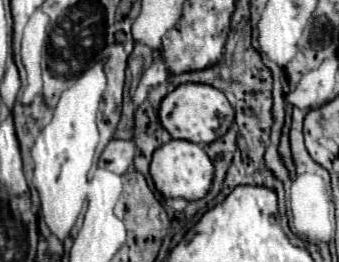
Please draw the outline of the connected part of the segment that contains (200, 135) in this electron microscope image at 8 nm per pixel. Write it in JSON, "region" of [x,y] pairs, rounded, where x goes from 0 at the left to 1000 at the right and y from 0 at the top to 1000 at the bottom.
{"region":[[[546,317],[481,370],[469,408],[469,454],[510,531],[546,531],[563,546],[611,553],[670,508],[687,462],[687,416],[646,340],[599,317]]]}

